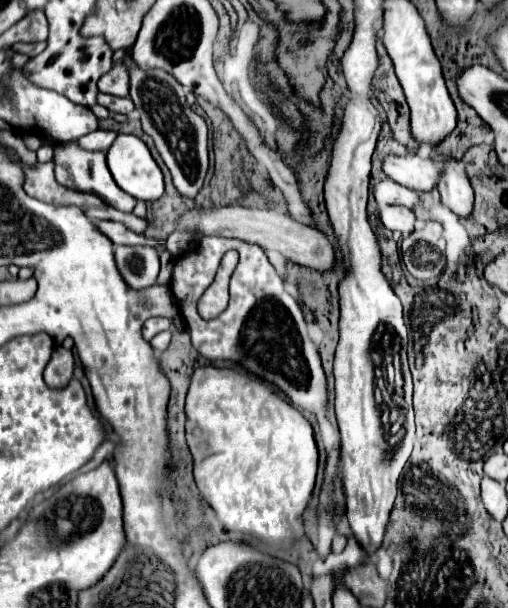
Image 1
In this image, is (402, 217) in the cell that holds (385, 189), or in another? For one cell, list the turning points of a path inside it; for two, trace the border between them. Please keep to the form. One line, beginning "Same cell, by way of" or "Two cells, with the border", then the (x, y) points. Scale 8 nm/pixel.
Two cells, with the border (379, 207), (385, 205), (398, 205), (414, 209)

